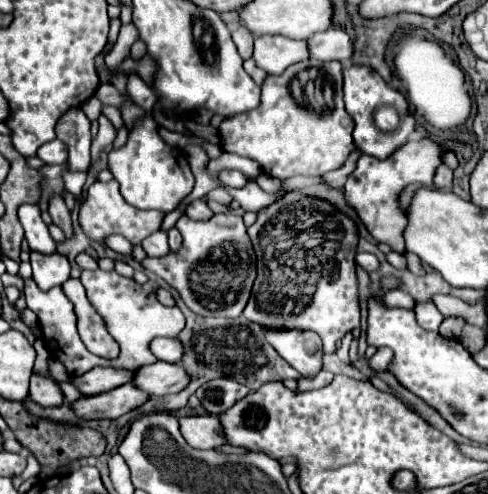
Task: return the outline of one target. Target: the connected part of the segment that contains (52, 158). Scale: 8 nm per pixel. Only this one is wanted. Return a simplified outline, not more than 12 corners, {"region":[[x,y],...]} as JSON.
{"region":[[59,138],[43,144],[37,156],[47,164],[63,164],[69,154]]}

